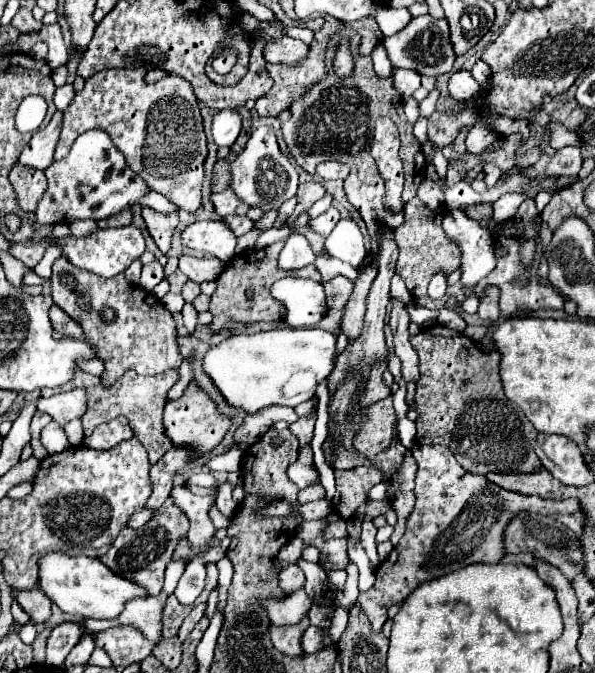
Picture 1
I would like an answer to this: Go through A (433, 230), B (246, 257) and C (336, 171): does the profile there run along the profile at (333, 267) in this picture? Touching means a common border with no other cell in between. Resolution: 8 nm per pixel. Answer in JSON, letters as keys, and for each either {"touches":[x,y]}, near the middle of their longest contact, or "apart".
{"A":"apart","B":{"touches":[319,271]},"C":"apart"}

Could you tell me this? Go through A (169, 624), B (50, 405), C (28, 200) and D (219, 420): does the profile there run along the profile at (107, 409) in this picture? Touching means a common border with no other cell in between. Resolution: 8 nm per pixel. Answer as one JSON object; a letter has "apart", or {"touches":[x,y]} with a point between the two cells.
{"A":"apart","B":{"touches":[86,397]},"C":"apart","D":{"touches":[164,425]}}

